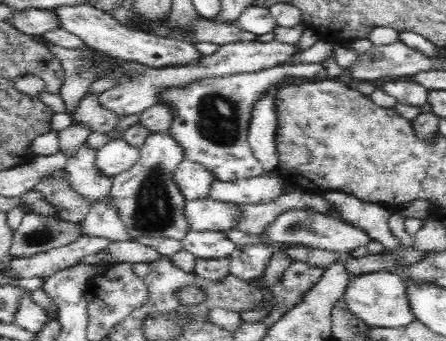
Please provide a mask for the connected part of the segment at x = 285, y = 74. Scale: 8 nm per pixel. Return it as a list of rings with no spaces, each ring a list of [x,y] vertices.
[[[321,62],[277,65],[259,72],[205,78],[189,82],[182,87],[171,87],[165,89],[157,101],[168,104],[174,110],[168,133],[183,148],[184,160],[202,164],[214,174],[216,180],[253,178],[261,176],[264,172],[263,165],[255,158],[248,143],[249,122],[253,118],[255,102],[271,88],[285,85],[285,80],[314,80],[325,72],[325,63]]]

